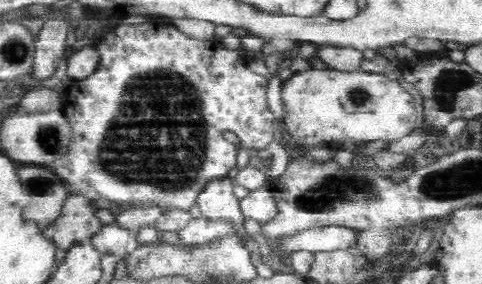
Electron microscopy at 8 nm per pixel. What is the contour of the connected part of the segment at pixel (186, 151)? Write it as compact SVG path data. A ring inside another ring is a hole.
M152 23L120 25L114 31L104 35L104 39L96 47L102 56L100 69L84 81L72 80L62 102L62 110L65 112L74 134L76 134L76 141L70 147L72 151L68 151L63 158L52 164L54 169L51 169L66 183L74 185L77 191L86 197L94 200L108 199L112 202L115 201L118 205L128 204L130 207L155 203L156 205L169 205L174 209L188 210L196 203L197 195L210 179L226 175L236 165L237 146L229 140L230 136L240 138L246 148L250 150L256 148L258 151L267 148L274 140L274 123L278 121L272 115L272 111L268 108L268 100L266 100L269 77L250 71L237 51L226 49L213 40L188 39L186 35L172 27L160 24L153 25Z

